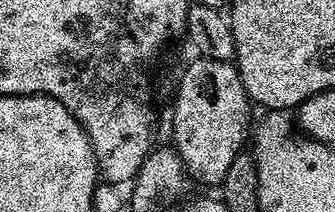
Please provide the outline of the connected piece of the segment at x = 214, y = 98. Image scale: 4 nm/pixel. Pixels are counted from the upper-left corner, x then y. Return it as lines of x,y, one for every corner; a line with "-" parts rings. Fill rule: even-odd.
200,57
194,58
194,60
194,63
186,65
185,72
182,73
181,80
177,83
177,100
173,103
173,142
171,143
175,148
177,155
185,163
185,168
189,175
192,176
196,182
198,179
201,183
213,183
213,185
220,185
223,181
223,177
227,177
227,169
231,166
231,161
235,161
235,157
246,150
247,140
251,135
251,123
249,127
249,107
251,108
251,100
249,94
243,89
243,81
239,77
237,68
232,62
224,63
223,61
202,59

